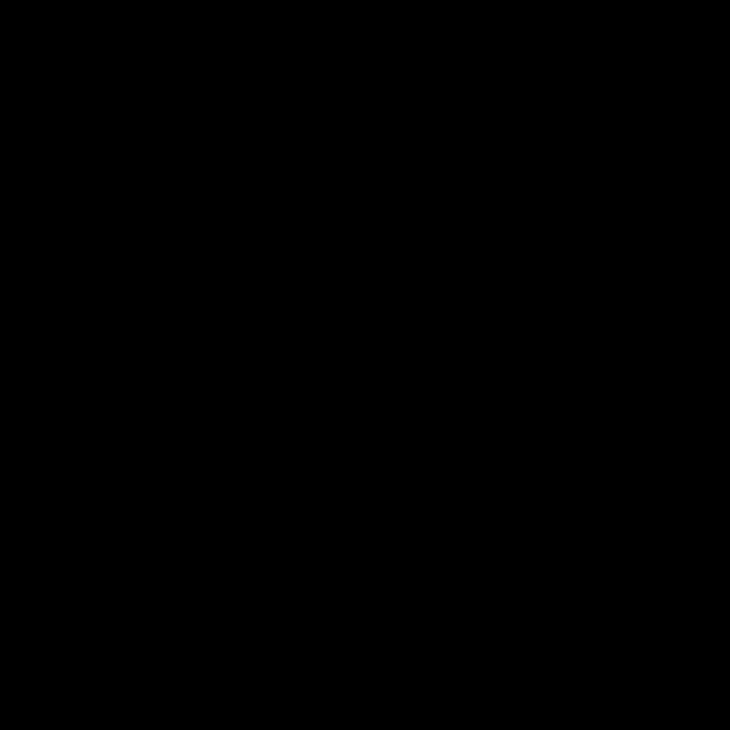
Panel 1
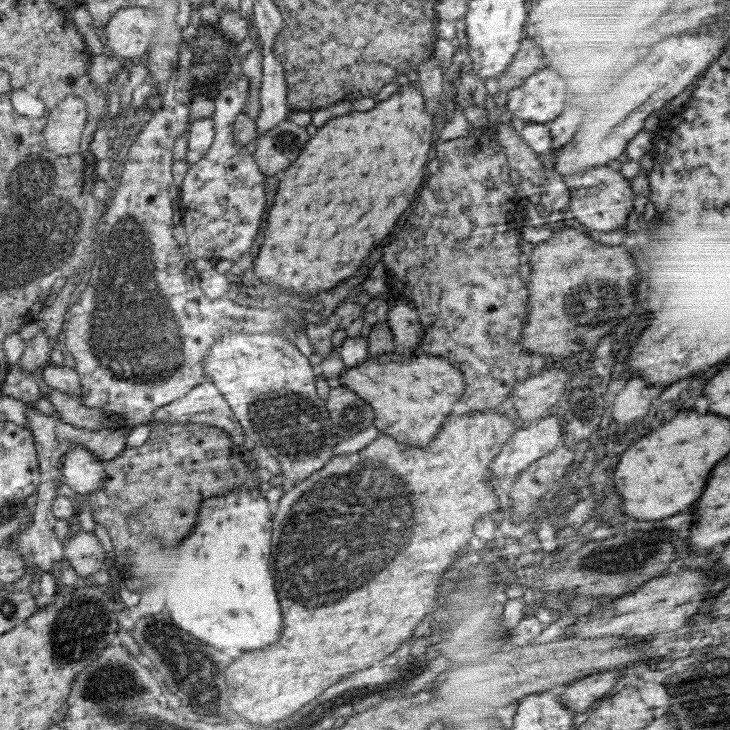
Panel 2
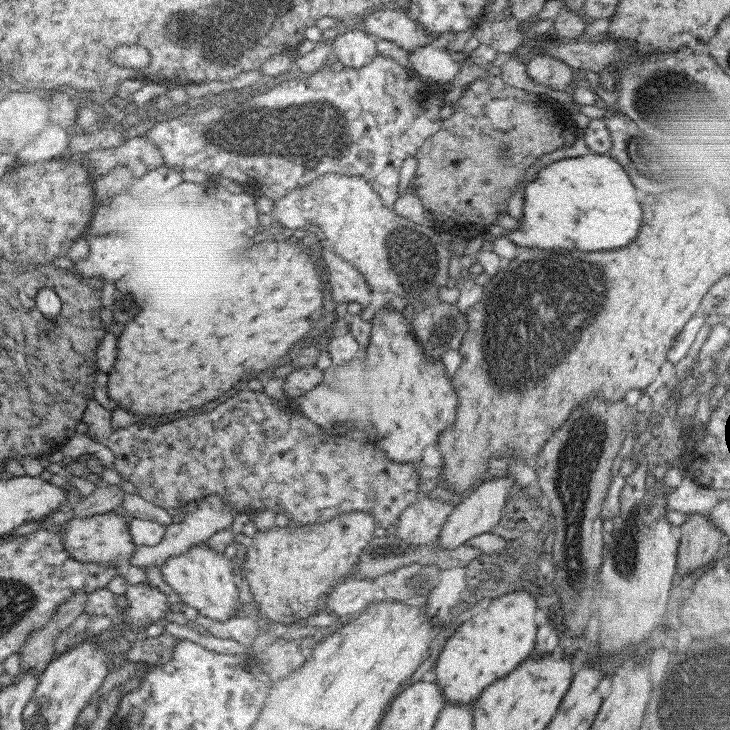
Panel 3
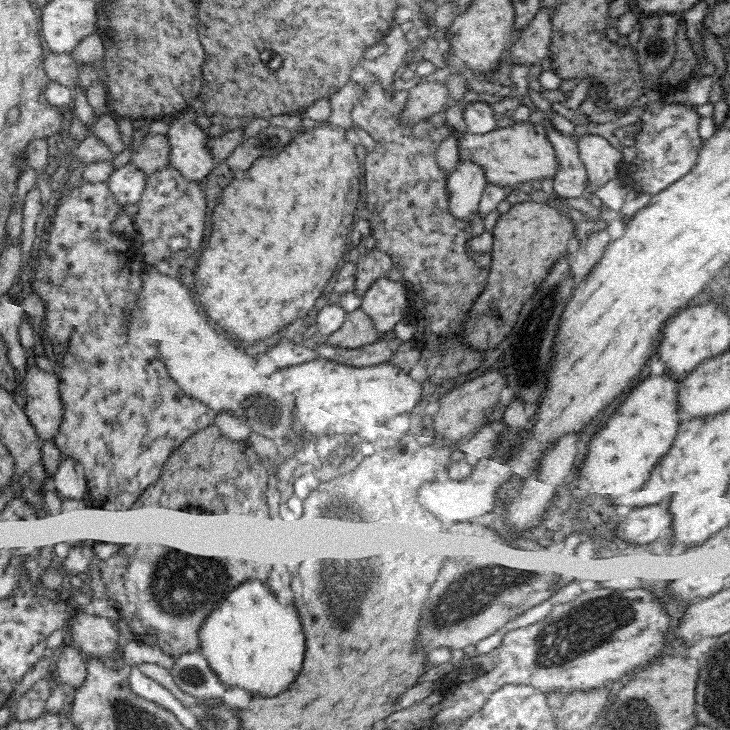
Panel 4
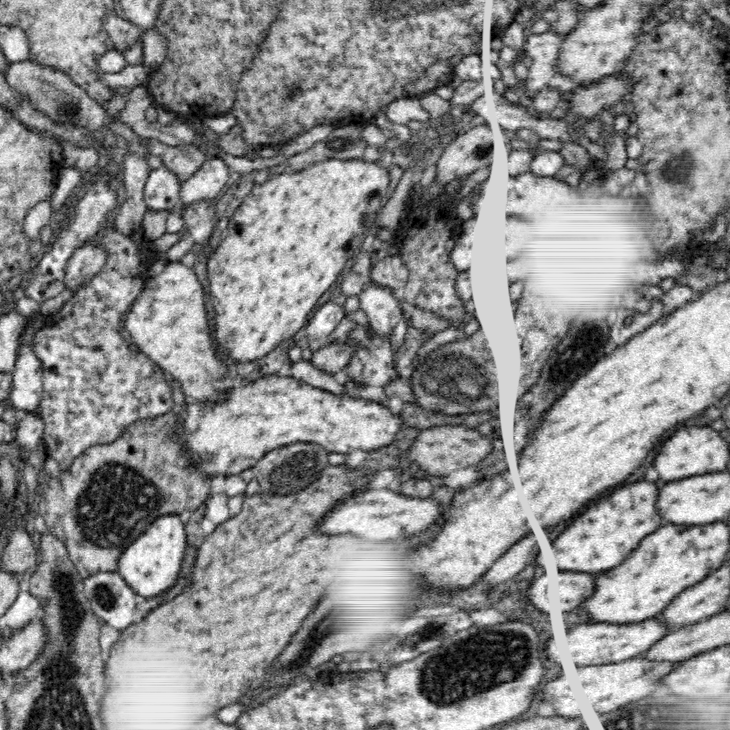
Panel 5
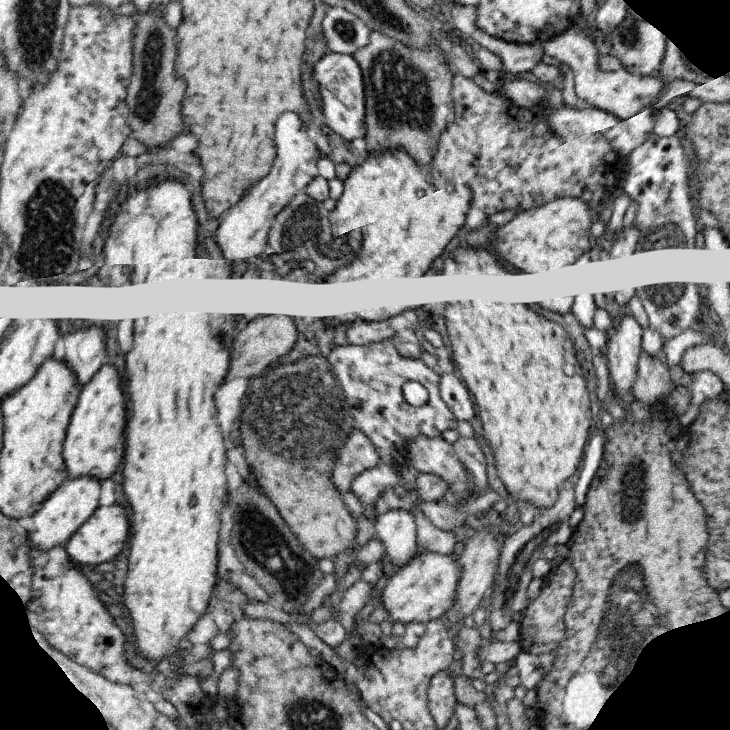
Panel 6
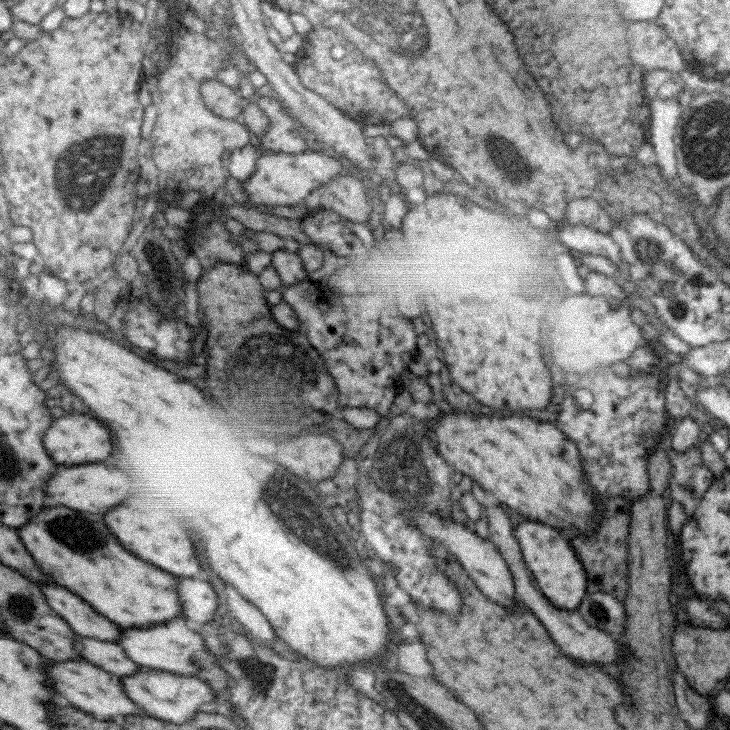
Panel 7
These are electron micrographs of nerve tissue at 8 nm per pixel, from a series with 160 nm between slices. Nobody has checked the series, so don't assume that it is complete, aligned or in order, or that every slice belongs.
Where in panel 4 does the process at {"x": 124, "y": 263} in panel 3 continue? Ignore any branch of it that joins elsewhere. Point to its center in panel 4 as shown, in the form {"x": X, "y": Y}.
{"x": 191, "y": 157}

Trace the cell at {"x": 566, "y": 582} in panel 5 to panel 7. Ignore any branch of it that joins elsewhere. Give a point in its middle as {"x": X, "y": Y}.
{"x": 199, "y": 603}

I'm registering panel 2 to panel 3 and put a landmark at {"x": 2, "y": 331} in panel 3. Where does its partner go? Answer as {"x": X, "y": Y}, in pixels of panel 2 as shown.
{"x": 319, "y": 21}

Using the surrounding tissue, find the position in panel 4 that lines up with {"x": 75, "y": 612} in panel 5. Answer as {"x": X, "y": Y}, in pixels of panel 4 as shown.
{"x": 162, "y": 699}

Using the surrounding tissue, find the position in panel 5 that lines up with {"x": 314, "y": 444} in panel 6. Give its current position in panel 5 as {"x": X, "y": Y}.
{"x": 459, "y": 355}

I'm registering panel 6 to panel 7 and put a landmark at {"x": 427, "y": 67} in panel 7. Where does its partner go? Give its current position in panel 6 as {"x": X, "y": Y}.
{"x": 627, "y": 556}

